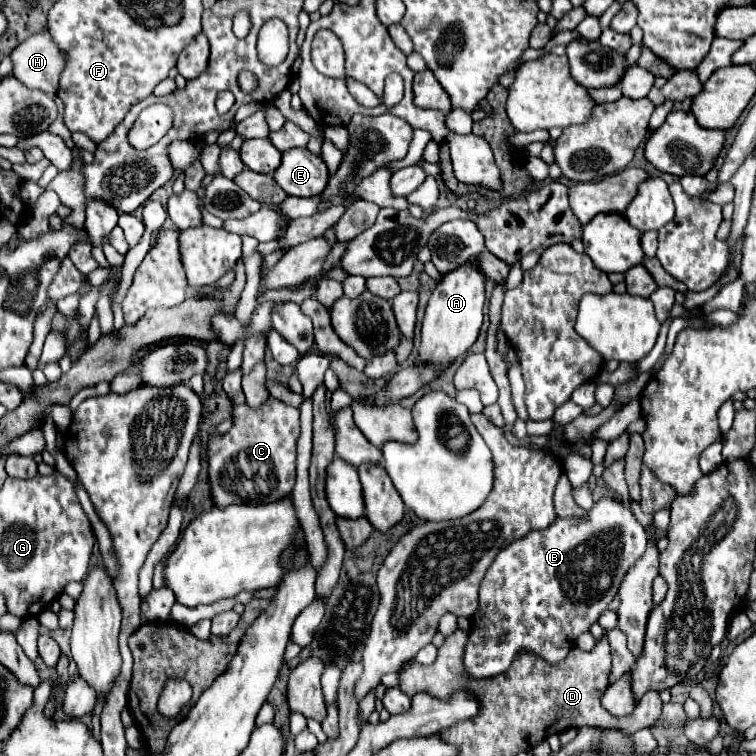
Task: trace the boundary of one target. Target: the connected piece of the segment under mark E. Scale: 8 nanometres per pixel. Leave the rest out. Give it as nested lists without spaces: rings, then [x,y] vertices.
[[[294,148],[284,152],[282,164],[278,166],[278,170],[274,172],[274,180],[278,182],[278,186],[288,194],[288,196],[298,196],[298,198],[308,198],[308,196],[316,196],[320,194],[326,184],[328,184],[330,172],[322,160],[322,156],[312,154],[308,148]]]

